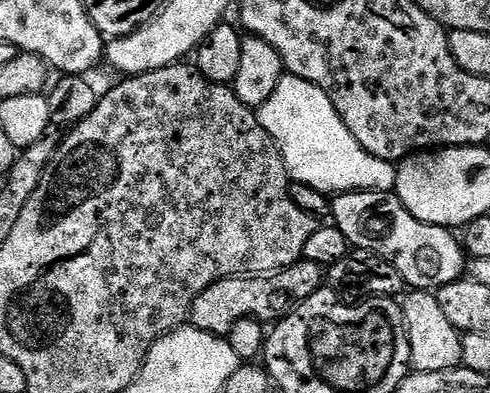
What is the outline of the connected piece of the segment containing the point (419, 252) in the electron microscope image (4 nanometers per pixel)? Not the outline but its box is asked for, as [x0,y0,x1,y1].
[330,192,468,290]

